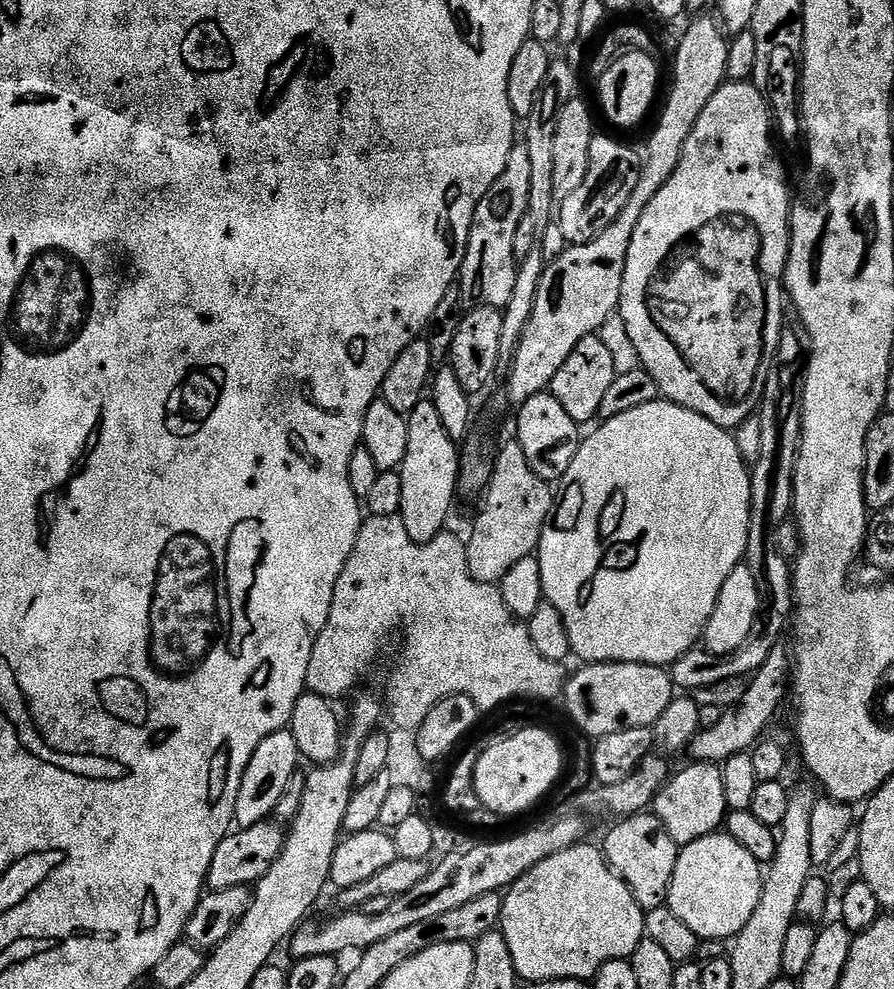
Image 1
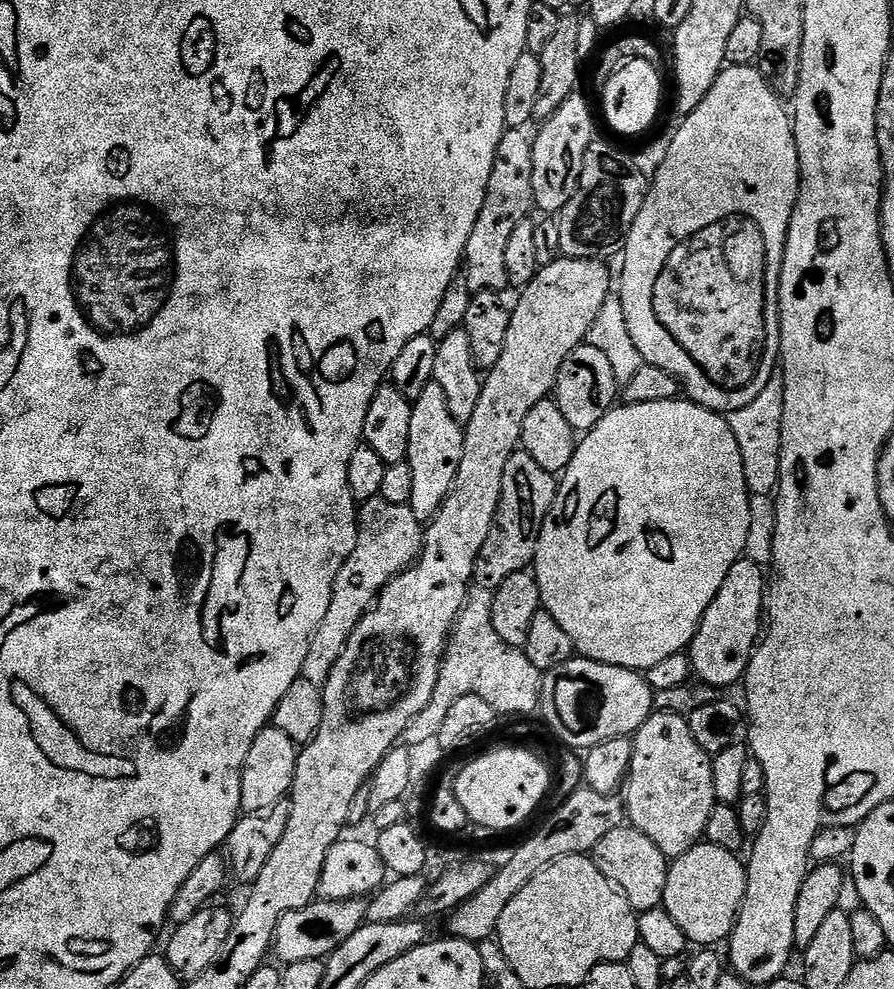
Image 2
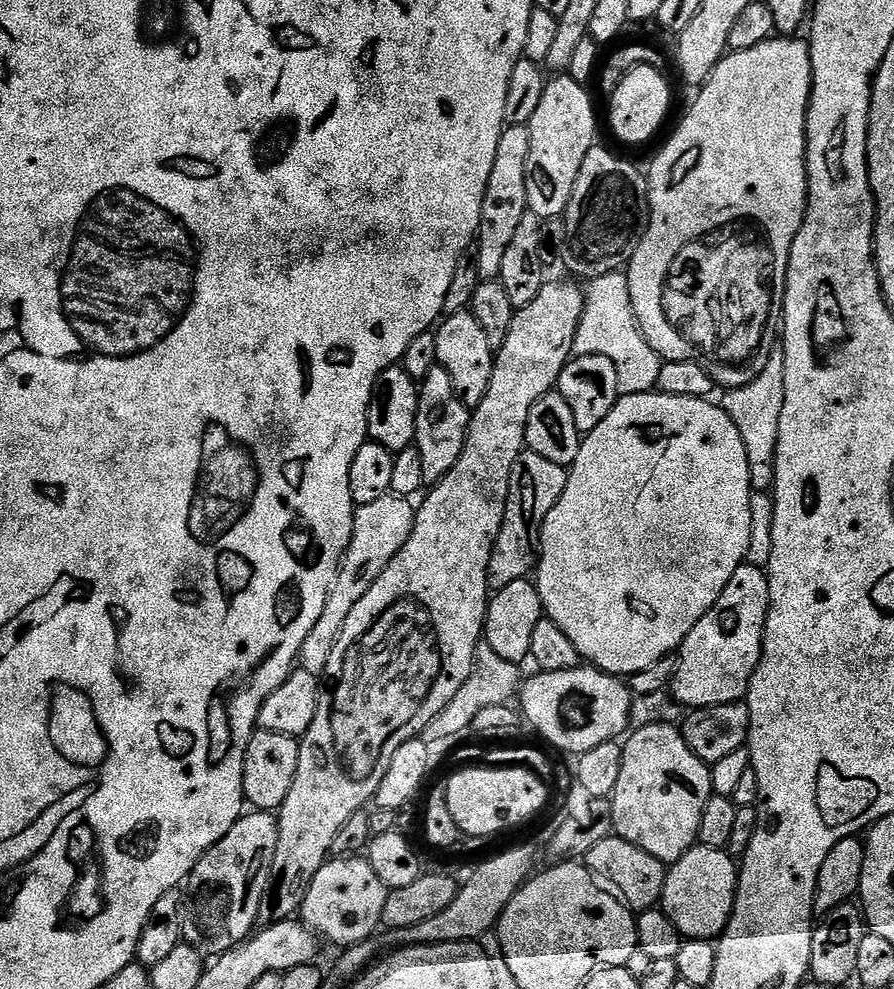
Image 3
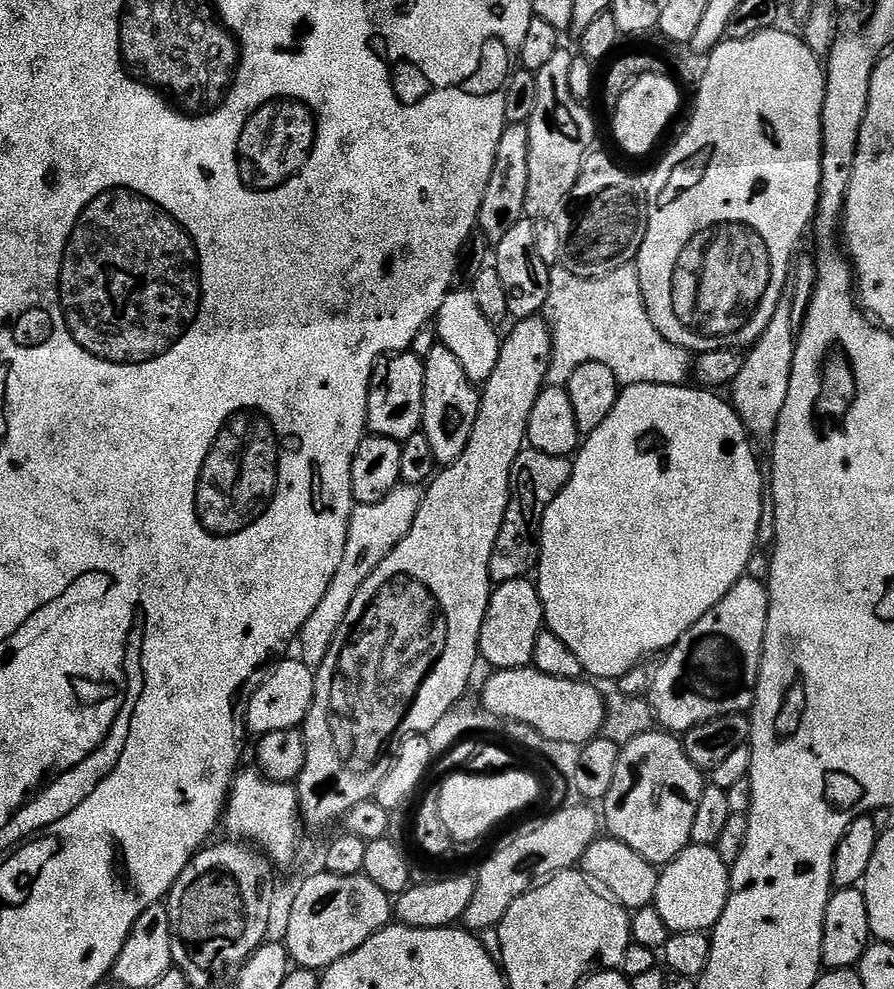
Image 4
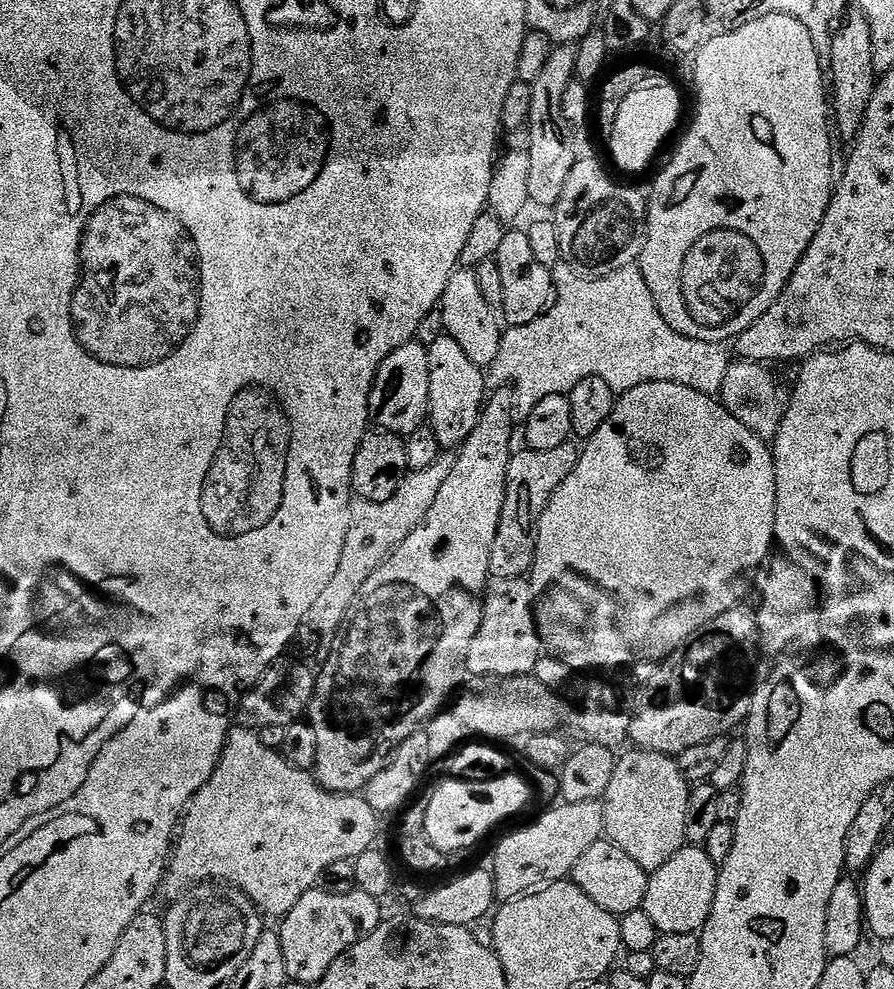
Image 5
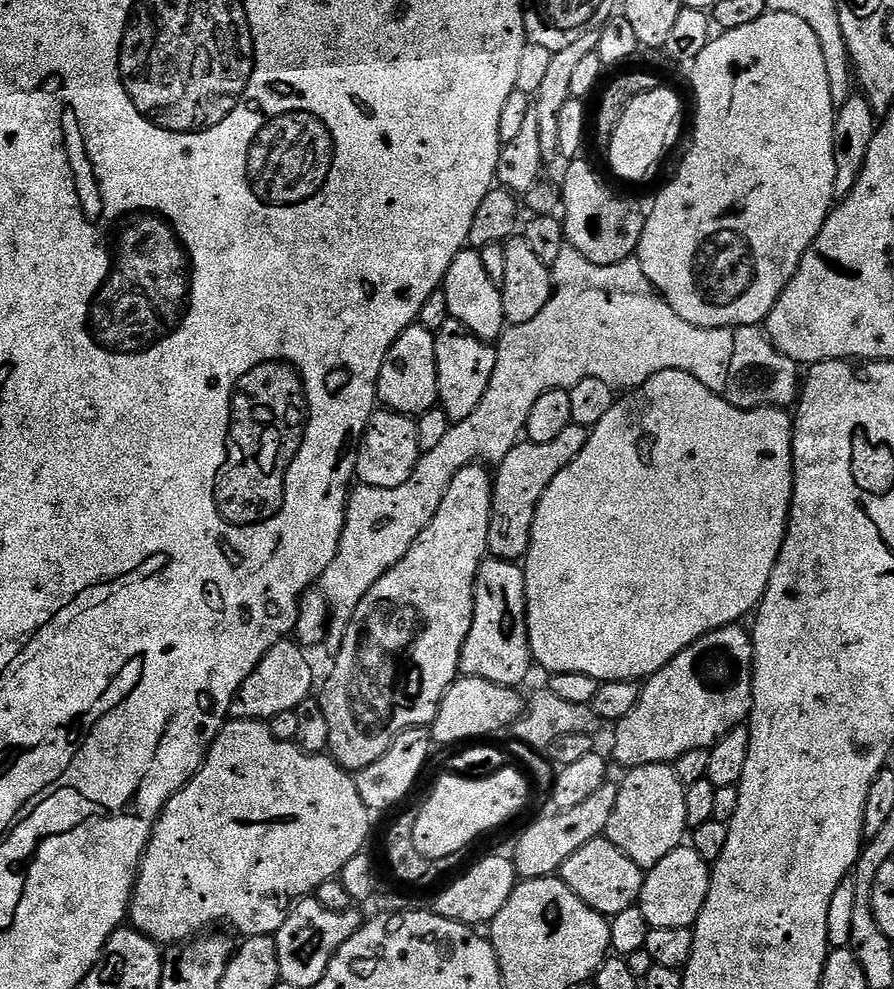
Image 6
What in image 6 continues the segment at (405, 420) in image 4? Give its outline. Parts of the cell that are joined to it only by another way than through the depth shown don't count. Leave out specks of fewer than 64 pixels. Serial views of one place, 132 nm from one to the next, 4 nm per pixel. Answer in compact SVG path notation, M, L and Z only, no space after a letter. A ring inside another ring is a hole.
M420 323L411 324L394 342L382 370L378 374L376 399L387 411L397 412L403 416L419 418L432 408L437 407L438 362L436 361L436 336L426 330Z

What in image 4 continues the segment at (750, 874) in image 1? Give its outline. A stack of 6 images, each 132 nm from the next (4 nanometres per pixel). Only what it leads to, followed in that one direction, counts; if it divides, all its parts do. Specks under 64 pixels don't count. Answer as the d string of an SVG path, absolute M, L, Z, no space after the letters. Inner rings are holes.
M691 843L678 858L663 865L654 906L658 914L662 914L662 922L666 922L669 933L707 933L715 928L718 918L722 918L722 910L726 910L729 879L729 865L718 858L715 847Z

